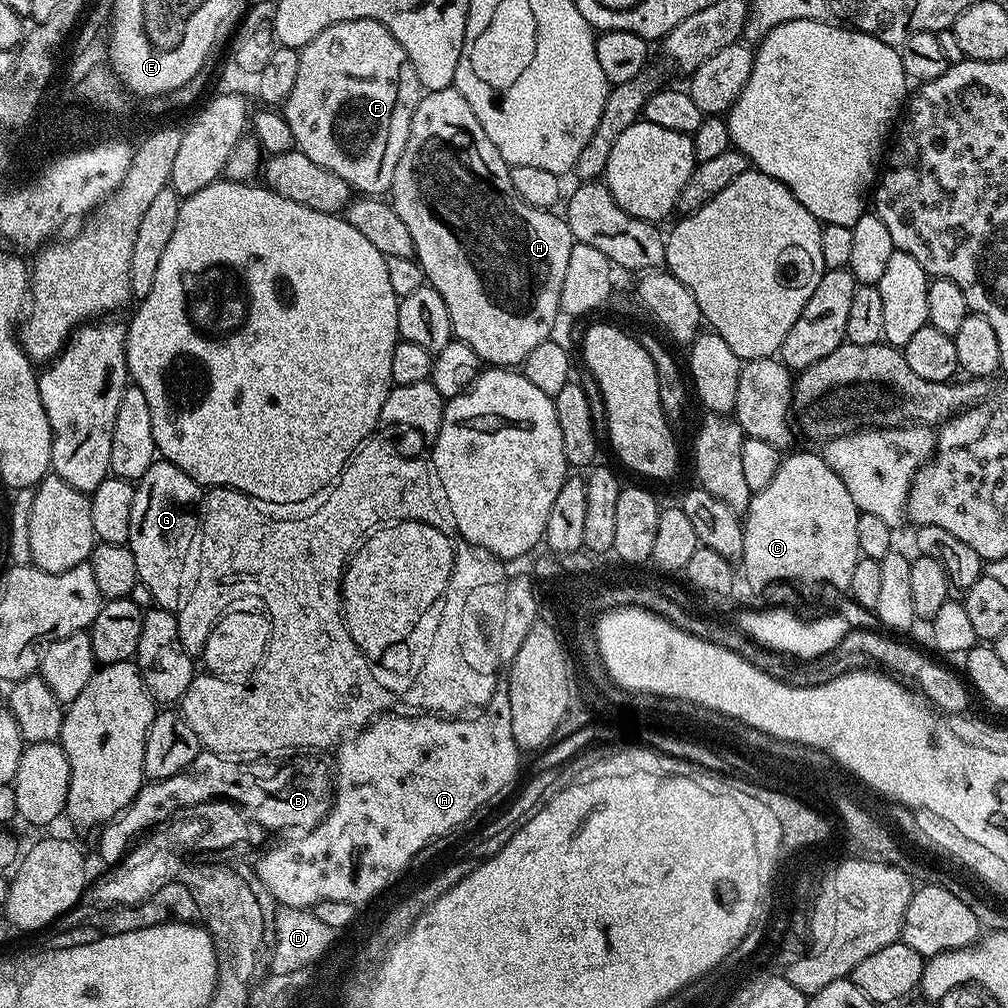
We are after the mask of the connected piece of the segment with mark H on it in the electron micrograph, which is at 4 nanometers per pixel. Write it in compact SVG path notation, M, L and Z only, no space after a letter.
M455 86L446 90L434 90L424 92L421 95L418 106L414 110L414 118L410 118L410 134L406 138L406 148L402 150L402 156L398 158L398 166L394 166L394 178L390 193L392 209L406 222L406 230L410 230L410 238L414 242L414 258L422 266L425 281L442 294L442 302L446 302L446 310L450 310L450 322L452 334L455 339L466 342L474 354L485 365L512 368L523 365L526 354L534 350L543 340L553 335L552 327L556 319L561 319L560 295L562 294L562 282L566 279L566 265L570 262L570 250L574 243L572 231L567 219L563 215L555 216L555 211L546 208L535 208L525 202L514 190L512 185L512 173L509 161L498 154L496 144L490 142L486 130L482 130L482 122L474 118L472 104L466 102L466 98Z

